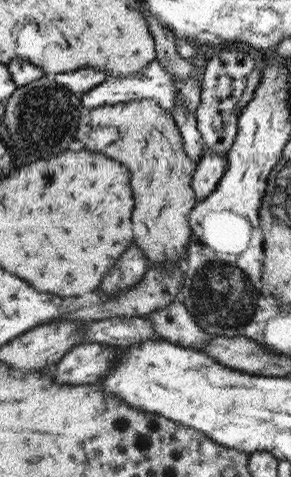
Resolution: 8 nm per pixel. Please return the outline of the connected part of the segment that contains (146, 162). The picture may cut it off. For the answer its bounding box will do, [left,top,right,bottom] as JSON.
[75,98,196,266]

